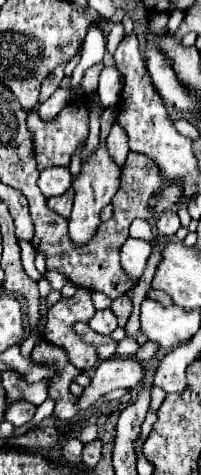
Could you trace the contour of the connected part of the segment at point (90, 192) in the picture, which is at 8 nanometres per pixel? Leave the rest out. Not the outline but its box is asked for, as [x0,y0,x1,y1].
[69,106,121,246]

